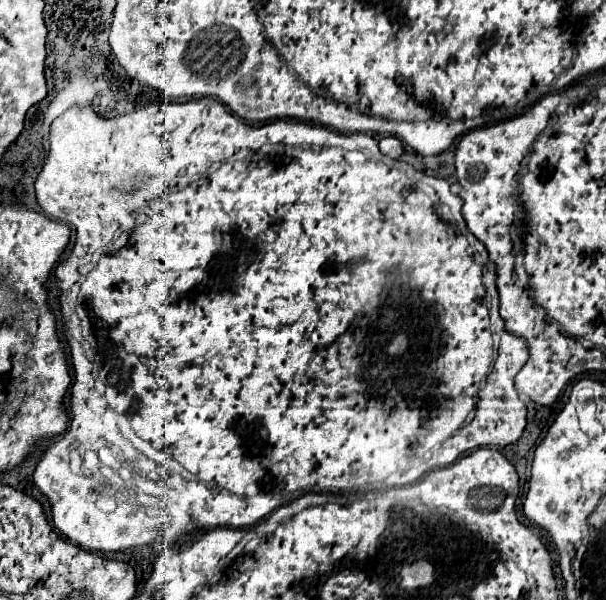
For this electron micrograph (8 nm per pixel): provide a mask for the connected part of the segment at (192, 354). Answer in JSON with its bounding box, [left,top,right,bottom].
[33,97,529,551]

